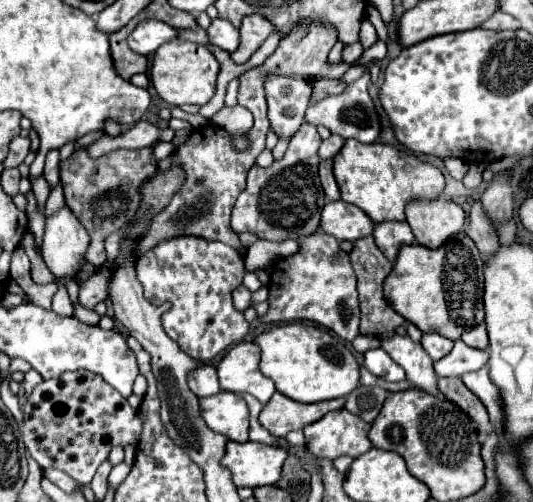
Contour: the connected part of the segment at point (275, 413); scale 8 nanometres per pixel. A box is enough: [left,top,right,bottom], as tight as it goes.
[259,392,345,436]

